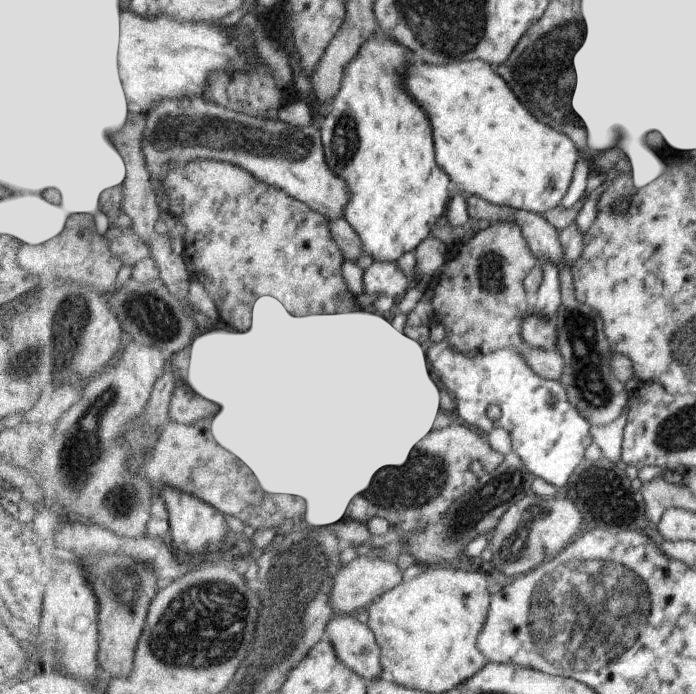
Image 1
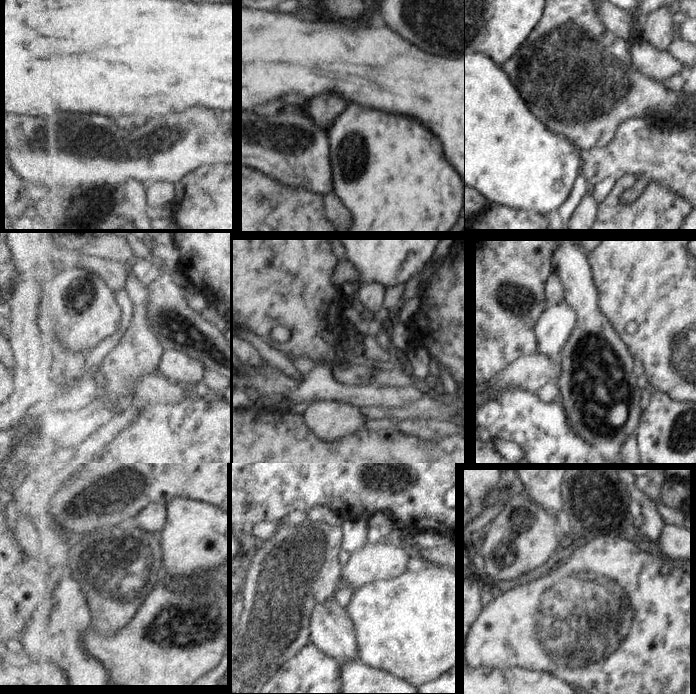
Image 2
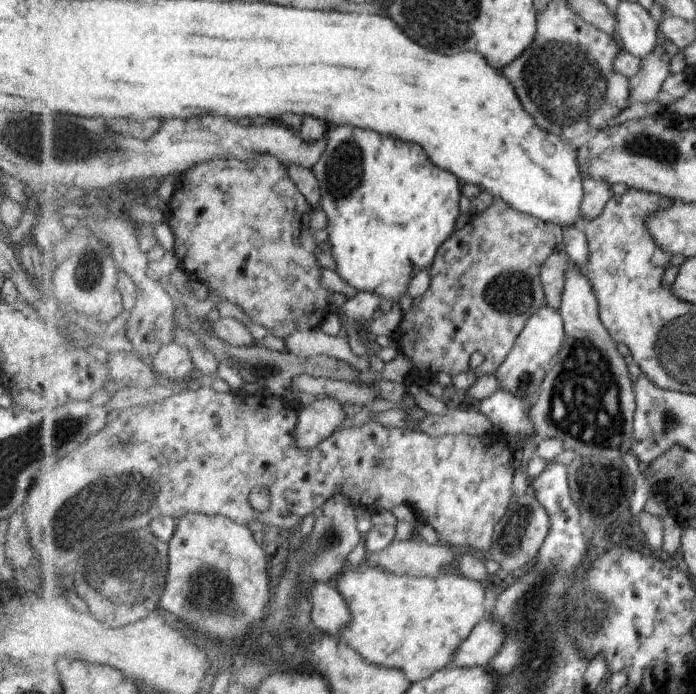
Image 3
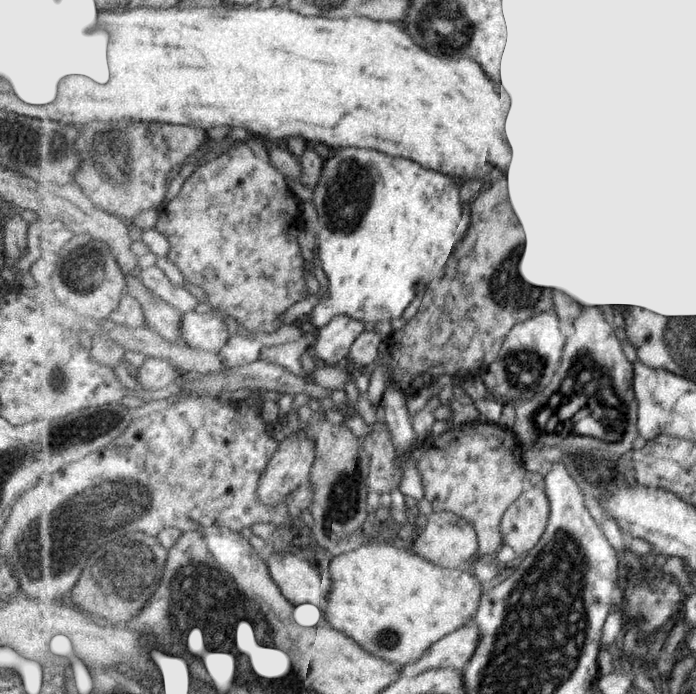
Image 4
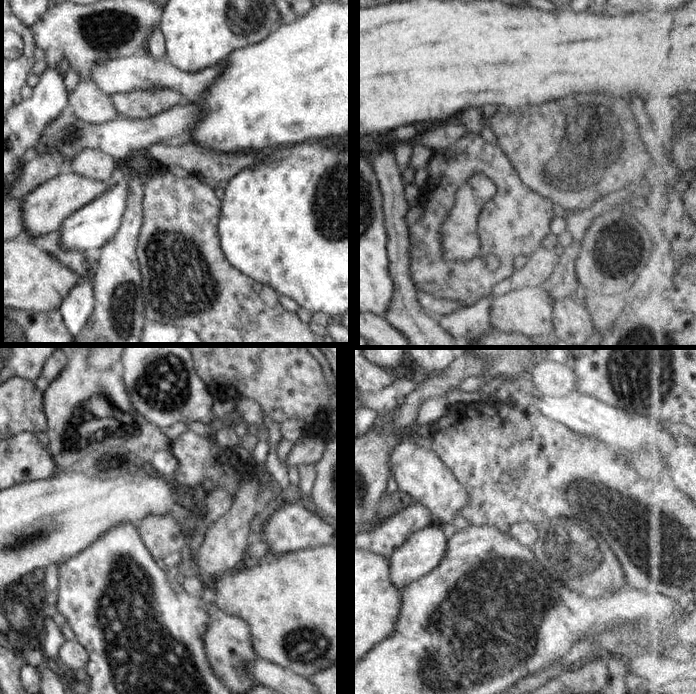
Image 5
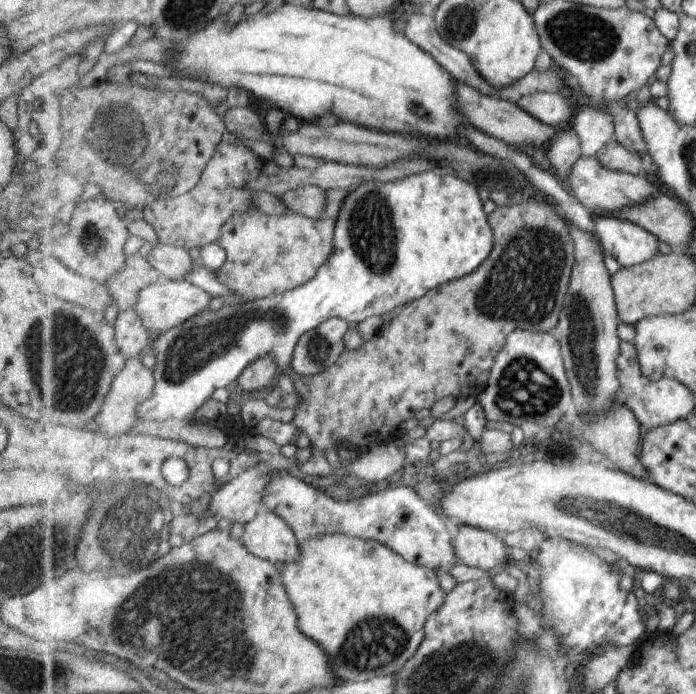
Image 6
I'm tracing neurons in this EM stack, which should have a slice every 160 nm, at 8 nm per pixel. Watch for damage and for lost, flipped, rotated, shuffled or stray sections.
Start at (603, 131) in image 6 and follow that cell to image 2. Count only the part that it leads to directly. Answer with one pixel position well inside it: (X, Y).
(660, 31)

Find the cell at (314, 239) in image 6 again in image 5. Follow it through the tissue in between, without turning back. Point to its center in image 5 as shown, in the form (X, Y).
(457, 235)

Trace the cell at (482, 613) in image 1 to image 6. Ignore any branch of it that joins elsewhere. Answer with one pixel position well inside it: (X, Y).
(371, 607)

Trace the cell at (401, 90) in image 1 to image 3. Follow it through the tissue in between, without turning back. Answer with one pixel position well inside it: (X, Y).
(389, 210)

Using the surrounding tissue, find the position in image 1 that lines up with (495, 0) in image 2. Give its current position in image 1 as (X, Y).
(494, 3)

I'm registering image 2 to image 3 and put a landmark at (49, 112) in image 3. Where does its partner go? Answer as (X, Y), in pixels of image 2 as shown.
(53, 109)

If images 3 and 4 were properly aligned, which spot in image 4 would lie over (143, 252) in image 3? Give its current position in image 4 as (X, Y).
(140, 261)

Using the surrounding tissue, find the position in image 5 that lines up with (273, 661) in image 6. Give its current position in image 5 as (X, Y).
(429, 664)

